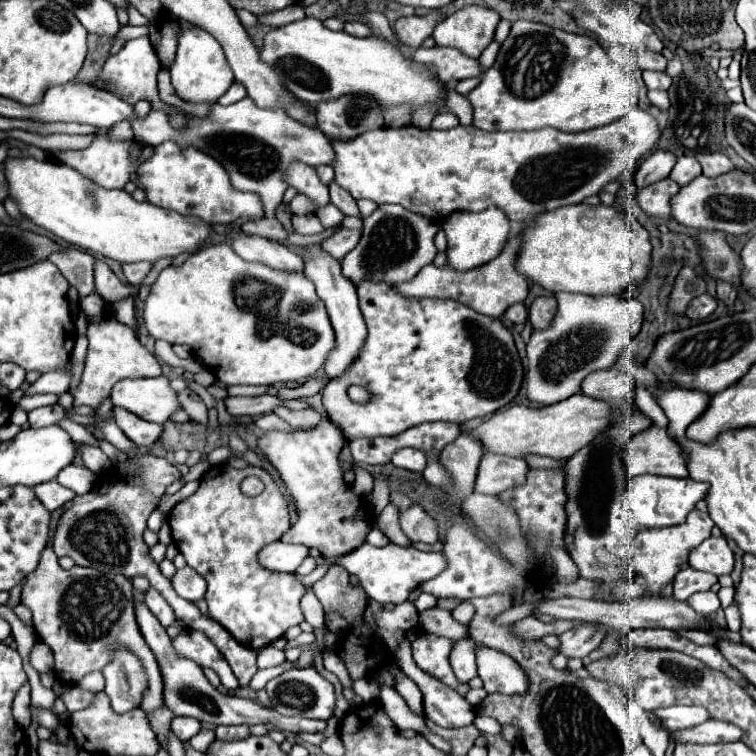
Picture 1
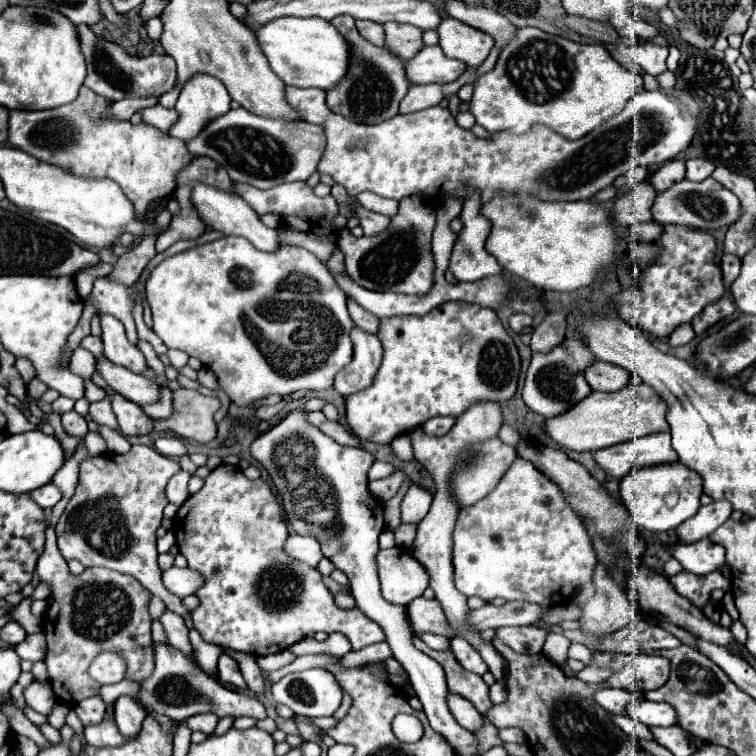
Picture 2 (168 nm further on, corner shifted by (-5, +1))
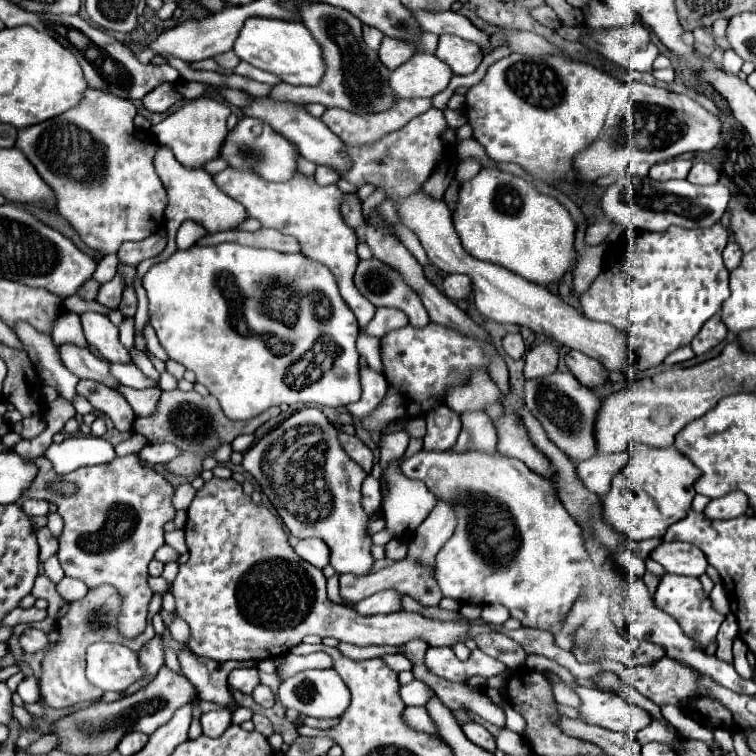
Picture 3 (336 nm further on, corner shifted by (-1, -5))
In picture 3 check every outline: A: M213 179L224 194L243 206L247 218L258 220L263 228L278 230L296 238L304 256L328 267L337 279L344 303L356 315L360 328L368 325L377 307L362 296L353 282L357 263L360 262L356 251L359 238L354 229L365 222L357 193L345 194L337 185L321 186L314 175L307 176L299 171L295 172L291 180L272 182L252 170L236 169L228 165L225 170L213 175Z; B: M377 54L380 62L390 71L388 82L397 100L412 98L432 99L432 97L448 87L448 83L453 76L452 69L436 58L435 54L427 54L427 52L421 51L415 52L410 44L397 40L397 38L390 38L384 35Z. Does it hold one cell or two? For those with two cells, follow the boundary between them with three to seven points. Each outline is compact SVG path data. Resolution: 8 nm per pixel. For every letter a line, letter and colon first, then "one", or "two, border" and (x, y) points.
A: two, border (345, 194), (340, 201), (340, 213), (342, 219), (353, 229)
B: two, border (415, 53), (402, 63), (390, 71)

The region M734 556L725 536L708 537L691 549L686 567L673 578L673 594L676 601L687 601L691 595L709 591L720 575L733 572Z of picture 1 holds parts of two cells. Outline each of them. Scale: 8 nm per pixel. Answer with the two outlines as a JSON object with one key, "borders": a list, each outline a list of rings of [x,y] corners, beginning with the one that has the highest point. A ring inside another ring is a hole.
{"borders":[[[[711,536],[691,549],[687,565],[719,578],[720,575],[730,575],[733,572],[734,556],[725,536]]],[[[692,567],[680,569],[673,578],[673,594],[676,601],[687,601],[691,595],[698,592],[709,591],[717,583],[718,577],[711,573],[696,571]]]]}

